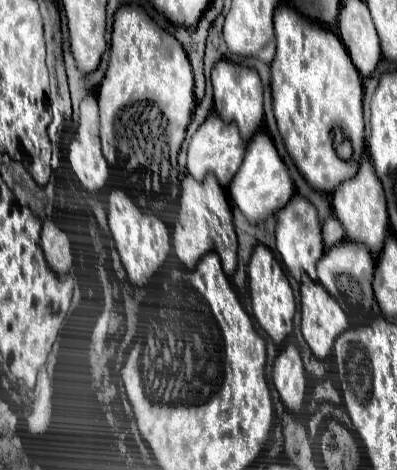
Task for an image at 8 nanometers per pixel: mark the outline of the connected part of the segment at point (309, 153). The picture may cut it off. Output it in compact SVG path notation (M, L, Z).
M286 2L274 12L274 32L278 48L270 70L278 132L308 184L320 192L334 192L342 180L354 176L364 152L360 74L328 26L306 20Z

